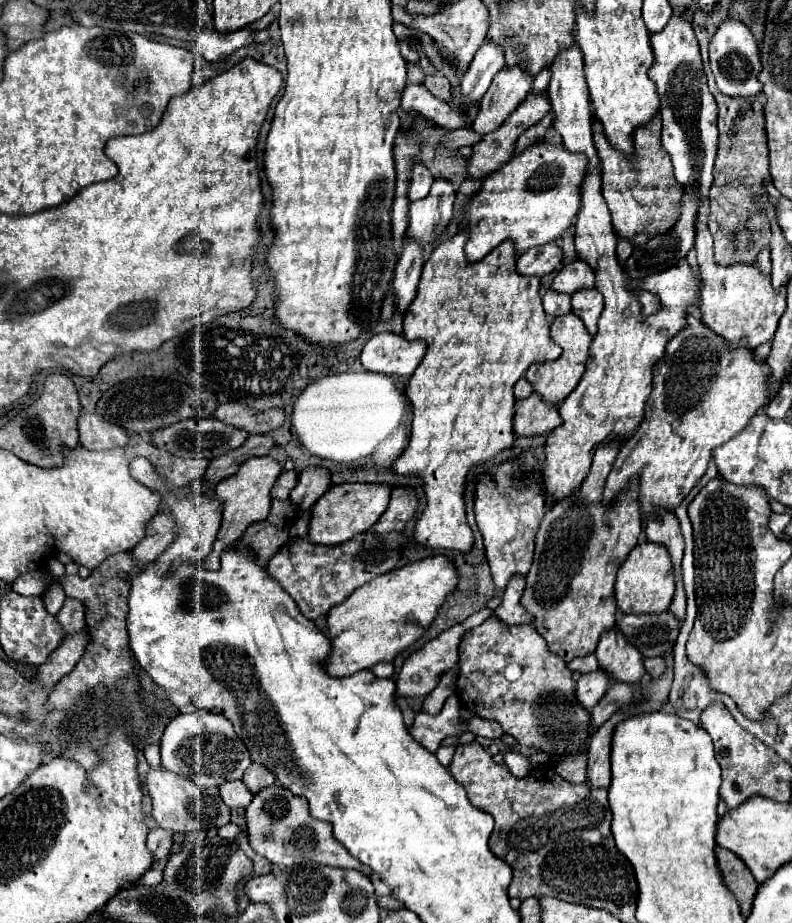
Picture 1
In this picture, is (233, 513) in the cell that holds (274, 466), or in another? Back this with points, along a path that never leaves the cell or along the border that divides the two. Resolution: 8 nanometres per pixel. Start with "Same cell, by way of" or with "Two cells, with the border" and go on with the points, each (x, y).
Same cell, by way of (250, 484), (247, 493)

